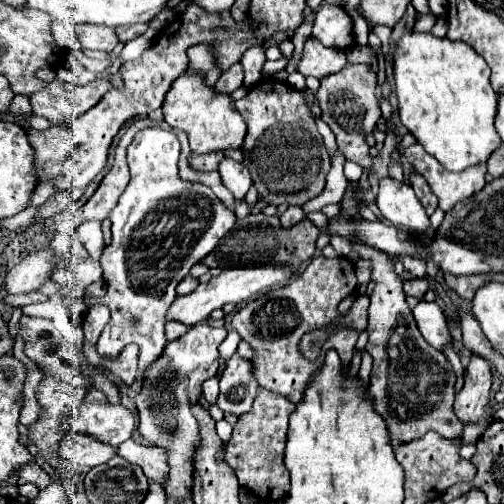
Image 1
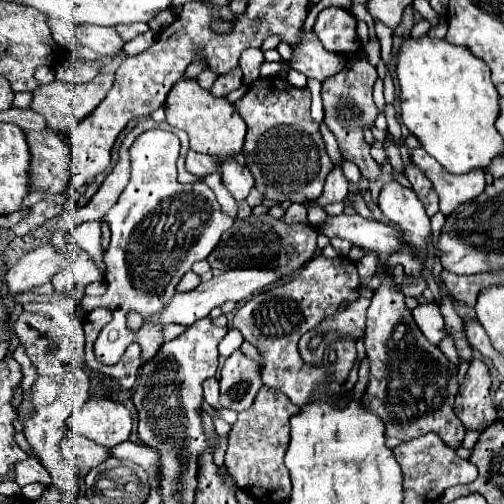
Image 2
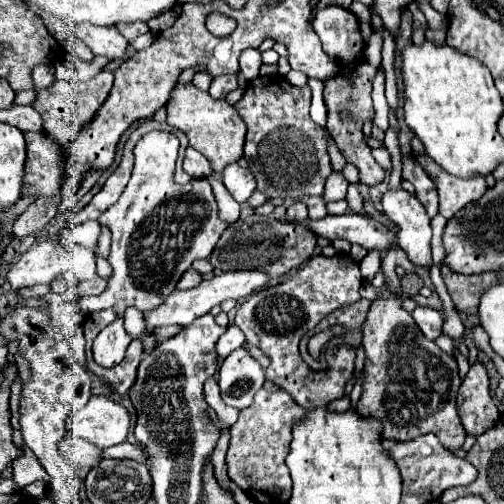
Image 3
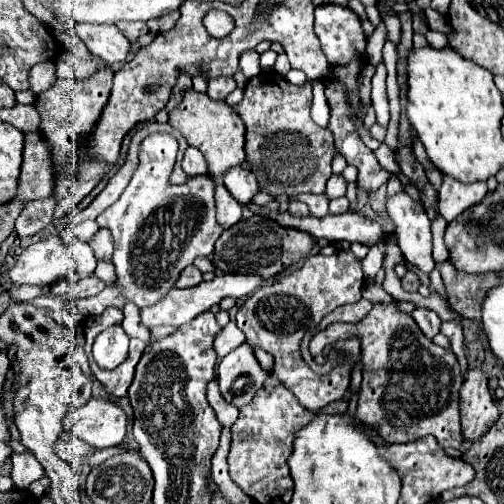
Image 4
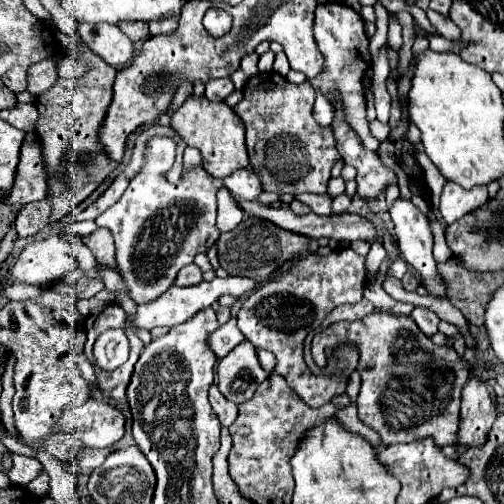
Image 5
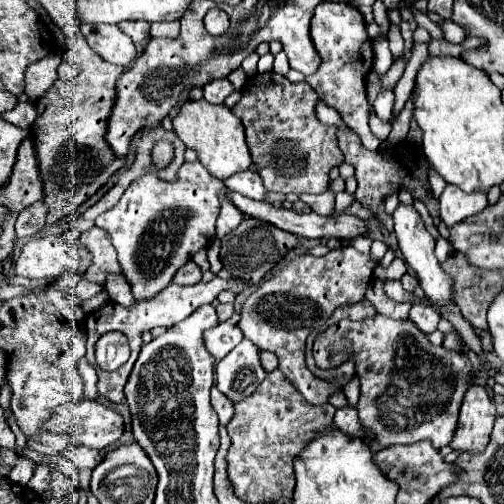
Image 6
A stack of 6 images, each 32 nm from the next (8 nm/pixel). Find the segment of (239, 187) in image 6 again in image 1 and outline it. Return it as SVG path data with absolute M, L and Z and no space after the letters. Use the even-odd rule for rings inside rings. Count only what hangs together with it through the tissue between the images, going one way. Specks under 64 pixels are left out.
M224 158L218 166L218 172L222 176L222 182L224 186L234 194L236 200L244 200L246 192L250 190L252 186L252 178L250 178L250 172L244 164L232 160L232 158Z

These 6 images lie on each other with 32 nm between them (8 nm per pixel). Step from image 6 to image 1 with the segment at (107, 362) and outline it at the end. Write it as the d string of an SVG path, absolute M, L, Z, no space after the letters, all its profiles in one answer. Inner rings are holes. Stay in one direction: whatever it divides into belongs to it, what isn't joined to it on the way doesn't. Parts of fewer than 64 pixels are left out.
M146 128L146 130L138 132L136 138L132 140L132 144L128 146L128 166L130 166L132 178L130 178L130 184L126 186L124 194L120 196L116 208L114 208L114 210L110 212L110 216L108 216L110 222L112 222L112 242L110 242L108 248L104 248L104 254L102 254L102 260L100 260L100 262L102 262L102 268L104 268L104 280L106 280L108 292L106 292L102 298L88 298L88 300L86 300L88 306L90 306L90 304L104 304L104 306L108 306L108 308L112 310L112 318L110 318L110 322L106 324L104 332L100 334L100 338L98 338L98 342L96 342L96 352L98 352L102 358L116 358L116 356L124 350L126 344L138 344L138 346L140 346L140 370L148 368L148 366L162 354L162 350L164 350L164 344L166 344L166 336L164 336L164 314L166 314L168 306L172 304L172 300L176 298L176 286L178 286L178 282L190 272L190 268L192 268L196 262L200 262L204 256L208 256L208 254L218 246L218 242L224 238L224 234L226 234L226 232L234 226L234 222L236 222L236 216L234 216L230 210L224 208L224 204L216 198L216 194L214 194L206 184L200 184L200 182L182 182L182 180L180 180L180 176L178 176L179 156L180 142L178 138L176 138L176 134L174 134L174 132L164 132L164 130L160 130L160 128Z

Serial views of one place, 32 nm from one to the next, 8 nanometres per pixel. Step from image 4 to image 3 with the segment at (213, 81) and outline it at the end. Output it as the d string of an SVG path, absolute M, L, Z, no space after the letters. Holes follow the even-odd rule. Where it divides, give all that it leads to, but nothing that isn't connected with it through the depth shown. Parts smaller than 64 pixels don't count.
M228 74L228 76L216 76L212 78L212 84L210 84L210 90L208 94L212 98L226 98L228 92L236 90L238 88L238 80L236 80L236 74Z

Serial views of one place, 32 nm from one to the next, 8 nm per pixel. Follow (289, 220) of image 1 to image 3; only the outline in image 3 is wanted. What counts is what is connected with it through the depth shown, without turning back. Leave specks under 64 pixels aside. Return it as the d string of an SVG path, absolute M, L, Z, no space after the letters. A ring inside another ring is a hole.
M294 202L292 206L288 206L286 214L288 214L290 220L306 220L308 218L308 208L302 202Z

